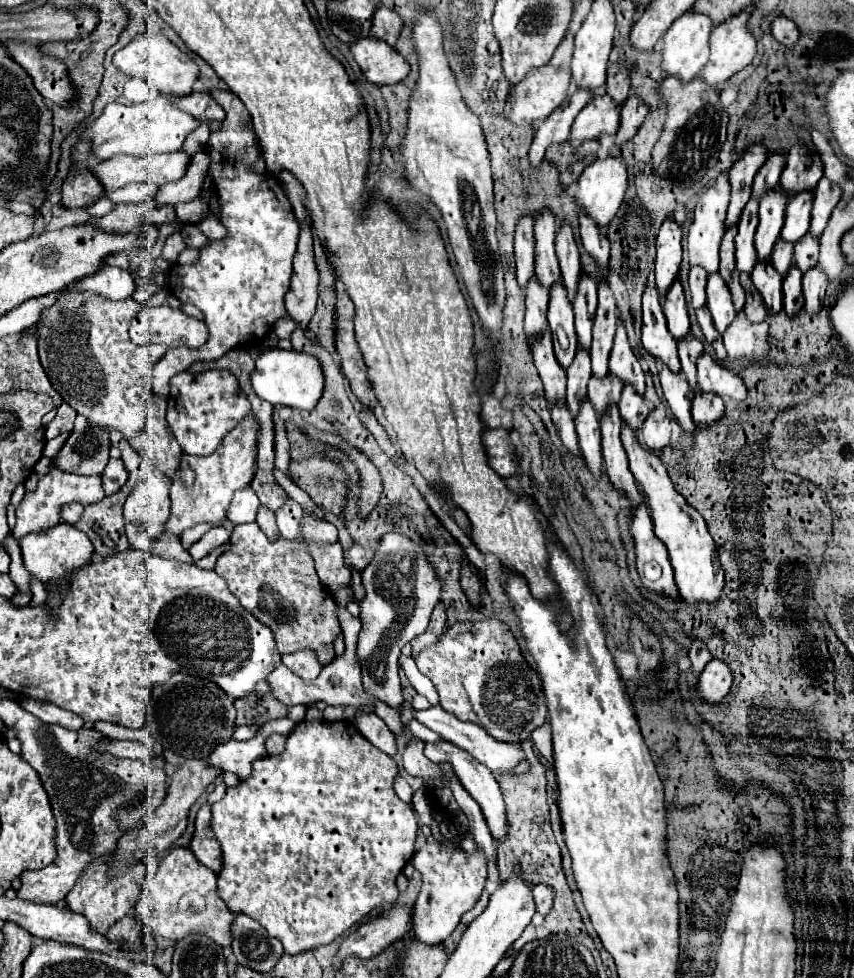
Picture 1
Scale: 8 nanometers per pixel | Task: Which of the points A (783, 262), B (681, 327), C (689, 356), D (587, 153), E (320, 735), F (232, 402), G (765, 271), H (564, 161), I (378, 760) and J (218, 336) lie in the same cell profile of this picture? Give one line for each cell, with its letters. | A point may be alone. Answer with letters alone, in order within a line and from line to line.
A
B
C
D H
E I
F
G
J

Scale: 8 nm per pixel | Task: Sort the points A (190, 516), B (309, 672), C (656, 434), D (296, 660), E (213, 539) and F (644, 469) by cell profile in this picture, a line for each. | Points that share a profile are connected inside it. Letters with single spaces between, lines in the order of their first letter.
A
B D
C
E
F

